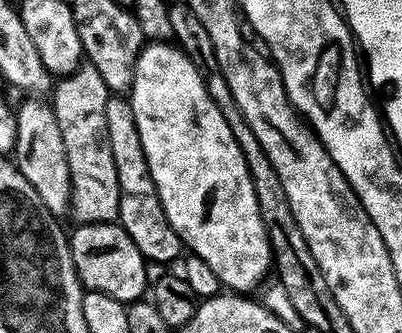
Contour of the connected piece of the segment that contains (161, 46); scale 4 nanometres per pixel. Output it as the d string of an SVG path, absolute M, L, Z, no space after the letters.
M147 42L139 52L139 57L133 70L133 82L129 89L129 99L133 118L137 122L137 134L141 134L141 146L145 150L147 165L151 171L151 177L155 183L155 189L159 195L161 206L173 226L173 230L178 234L180 241L184 245L191 247L190 251L199 256L217 274L220 285L224 289L230 290L235 294L251 294L255 287L262 285L268 279L269 273L273 268L273 257L271 255L271 243L265 230L265 222L261 222L261 210L257 210L257 194L253 190L251 175L247 169L247 163L243 157L243 152L237 146L237 138L233 138L231 129L232 121L223 117L221 109L215 105L215 100L211 97L211 92L207 89L207 84L203 81L204 73L182 51L182 49L171 42Z

